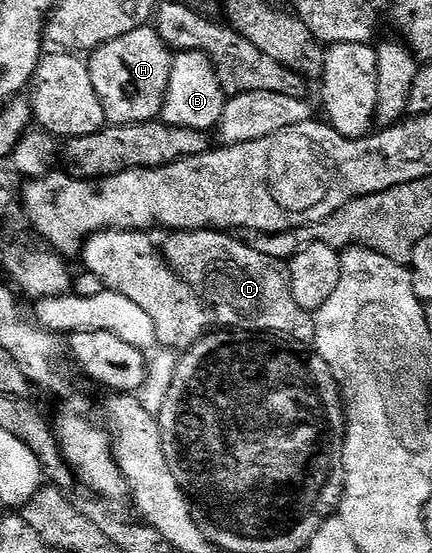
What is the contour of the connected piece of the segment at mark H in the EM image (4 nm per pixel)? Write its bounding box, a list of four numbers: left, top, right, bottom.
[88,27,175,125]

